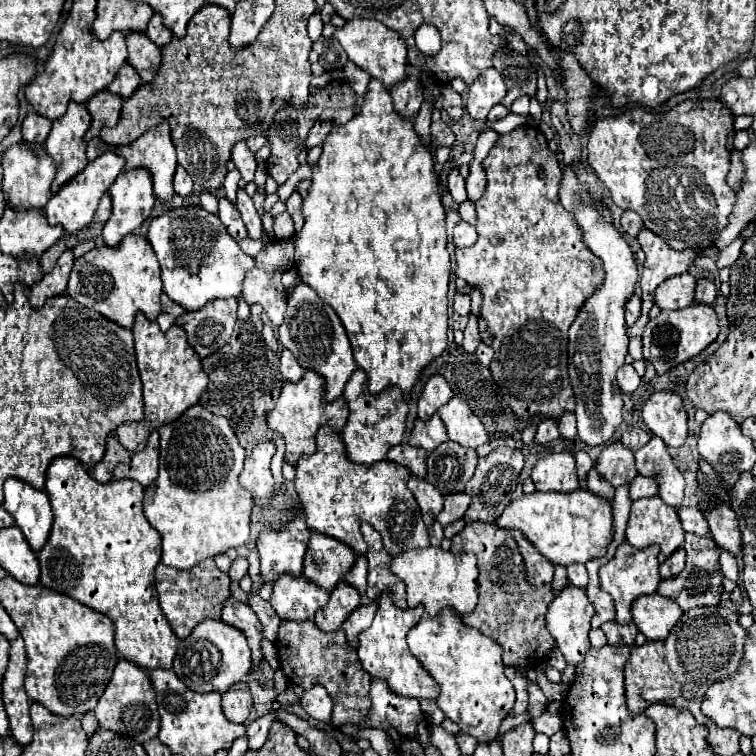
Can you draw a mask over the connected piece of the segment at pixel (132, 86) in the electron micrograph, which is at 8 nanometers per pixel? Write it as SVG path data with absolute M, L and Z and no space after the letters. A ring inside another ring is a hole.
M124 66L124 70L120 70L120 74L116 74L114 82L108 86L110 94L118 94L120 98L130 98L138 88L140 88L140 76L136 74L136 70L132 70L132 66Z

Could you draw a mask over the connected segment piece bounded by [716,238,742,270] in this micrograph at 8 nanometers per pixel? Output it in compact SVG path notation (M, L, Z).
M738 238L738 242L732 242L730 246L726 246L724 250L718 252L718 258L716 258L716 266L722 270L722 268L728 268L728 266L734 266L734 262L738 260L740 256L740 248L742 248L742 240Z

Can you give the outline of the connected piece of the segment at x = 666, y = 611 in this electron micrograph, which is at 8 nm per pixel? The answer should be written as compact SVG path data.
M650 594L640 596L632 604L632 616L634 624L648 640L666 640L670 630L680 620L682 610L676 606L676 602L660 594Z

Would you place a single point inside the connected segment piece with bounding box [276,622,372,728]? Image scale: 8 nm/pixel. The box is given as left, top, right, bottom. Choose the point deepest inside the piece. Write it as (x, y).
(308, 656)

